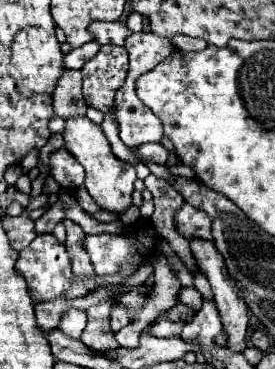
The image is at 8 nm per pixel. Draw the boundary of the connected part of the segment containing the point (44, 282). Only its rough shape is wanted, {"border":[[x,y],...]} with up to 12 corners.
{"border":[[52,235],[18,253],[34,301],[62,297],[70,257]]}

